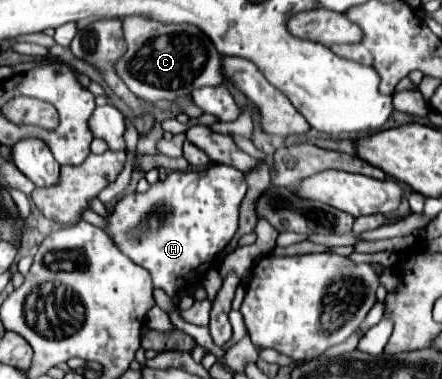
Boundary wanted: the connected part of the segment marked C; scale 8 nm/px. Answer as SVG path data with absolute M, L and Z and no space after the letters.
M149 16L123 18L127 52L117 62L117 74L127 80L127 88L143 100L175 100L193 88L219 86L223 82L223 56L215 44L193 24L161 24Z

